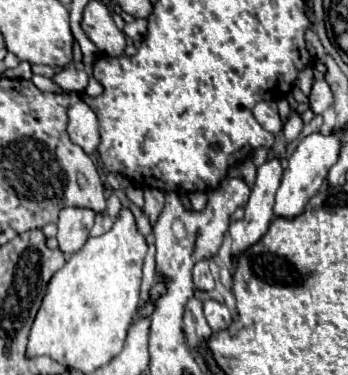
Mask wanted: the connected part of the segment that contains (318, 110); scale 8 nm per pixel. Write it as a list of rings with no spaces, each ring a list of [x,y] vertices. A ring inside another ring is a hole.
[[[318,76],[312,84],[310,108],[312,108],[314,114],[322,114],[330,104],[332,104],[332,90],[330,90],[328,82],[322,76]]]

